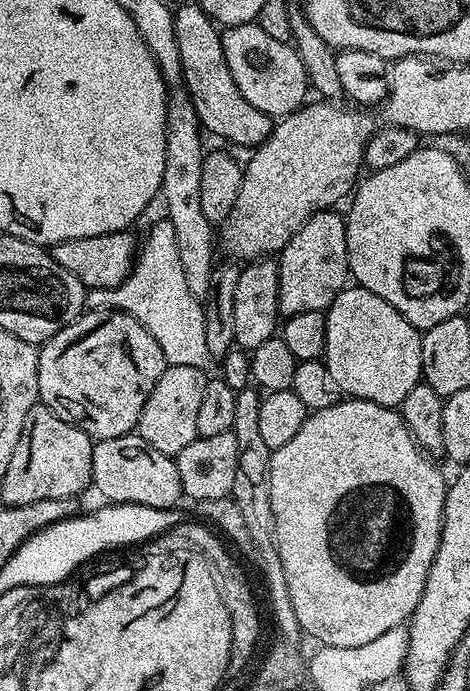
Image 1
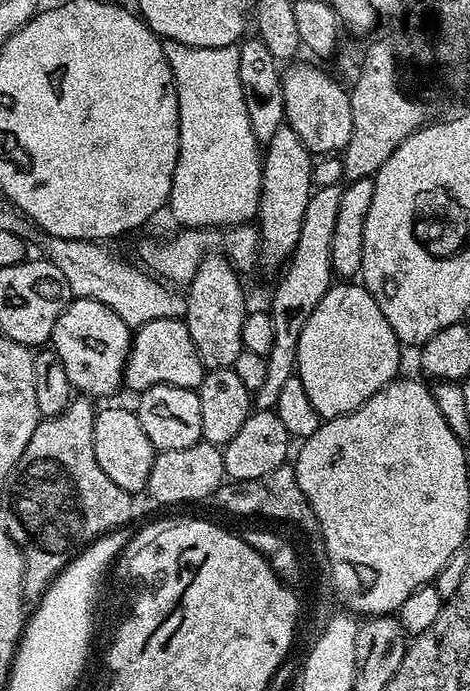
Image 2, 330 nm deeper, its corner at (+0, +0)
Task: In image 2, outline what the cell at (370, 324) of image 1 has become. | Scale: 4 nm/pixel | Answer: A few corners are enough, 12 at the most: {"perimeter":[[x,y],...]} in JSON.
{"perimeter":[[336,282],[298,338],[321,421],[397,379],[400,339],[363,283]]}

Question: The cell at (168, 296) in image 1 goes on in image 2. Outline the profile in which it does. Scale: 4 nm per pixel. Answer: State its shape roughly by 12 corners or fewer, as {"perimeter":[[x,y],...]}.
{"perimeter":[[41,230],[32,246],[73,297],[131,328],[183,317],[181,293],[93,241]]}

